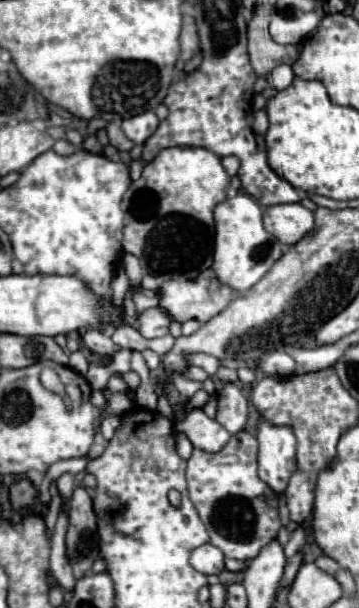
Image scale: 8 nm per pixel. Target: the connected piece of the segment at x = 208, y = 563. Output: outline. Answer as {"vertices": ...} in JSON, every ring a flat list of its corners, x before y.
{"vertices":[[202,544,192,550,190,564,202,574,218,574,224,568,224,554,214,544]]}

